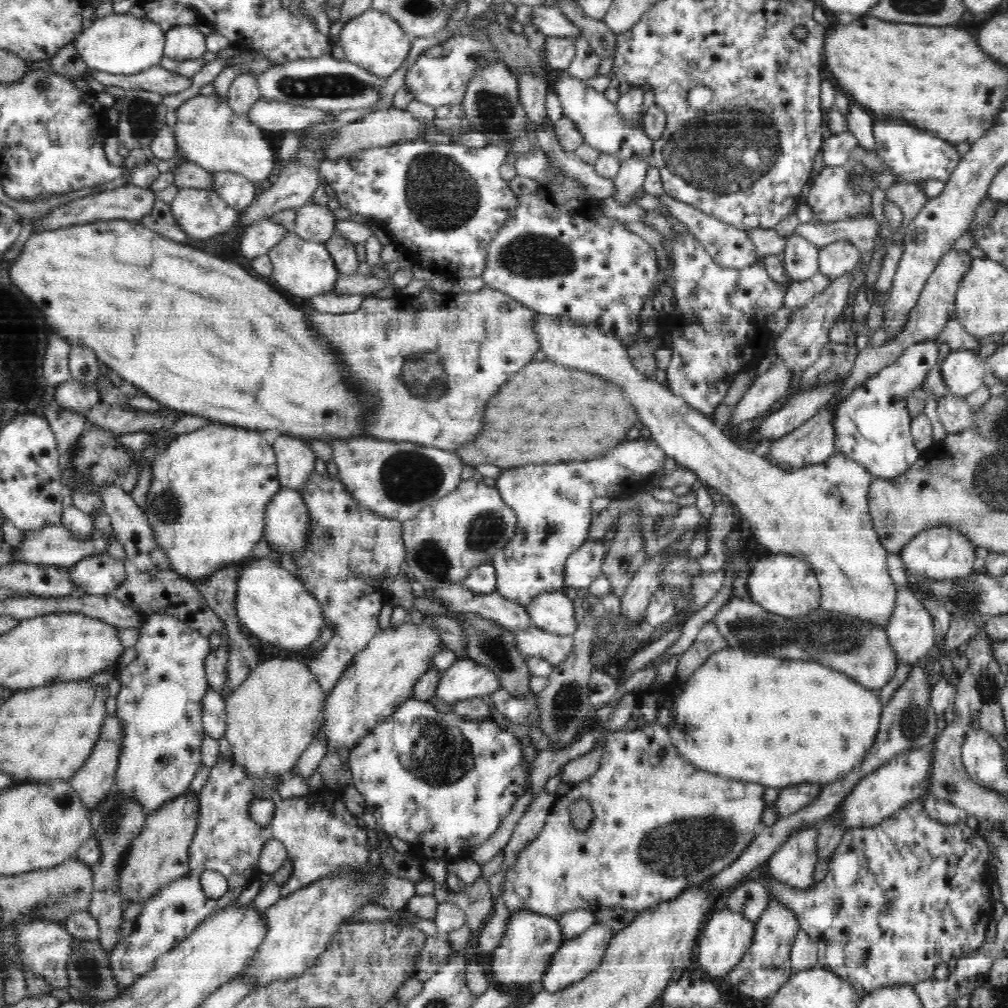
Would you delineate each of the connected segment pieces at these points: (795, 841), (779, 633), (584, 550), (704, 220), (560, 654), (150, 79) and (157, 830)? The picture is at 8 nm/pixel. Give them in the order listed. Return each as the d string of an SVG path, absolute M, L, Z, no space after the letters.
M806 825L794 831L767 860L769 875L792 891L810 891L815 886L818 829Z
M747 596L728 601L716 614L712 622L716 624L721 636L726 639L726 642L732 649L739 649L749 654L764 654L765 656L772 656L782 660L816 662L844 673L867 689L875 691L880 690L894 678L894 672L899 665L896 654L889 643L886 628L879 628L873 623L851 617L850 615L838 616L825 611L822 607L818 607L818 609L807 616L786 619L784 616L776 616L765 611L764 607L760 607L760 604L752 602Z
M609 538L592 541L592 539L585 540L583 545L574 551L568 558L564 572L564 588L573 588L577 590L588 589L592 581L598 576L602 575L603 558L608 552Z
M666 194L660 195L657 198L667 207L671 216L686 224L689 232L704 246L704 249L716 264L724 268L741 269L760 262L756 248L747 231L733 227L732 224L726 224L715 216L706 214L692 205L674 200Z
M532 625L528 632L513 632L516 649L524 656L540 658L553 666L568 660L575 651L575 640L572 636L557 636L549 634Z
M160 63L152 68L132 74L114 74L106 71L89 69L93 78L106 86L118 86L123 90L136 91L138 89L158 93L162 97L175 95L186 90L191 84L191 78L170 72Z
M188 789L146 819L144 830L132 841L121 862L120 880L116 884L121 900L144 904L159 891L160 887L187 875L188 850L196 832L199 810L198 797Z

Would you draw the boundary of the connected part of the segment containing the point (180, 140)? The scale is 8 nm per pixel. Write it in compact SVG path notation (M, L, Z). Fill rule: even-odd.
M217 94L196 95L189 98L178 110L176 110L176 124L173 130L177 141L177 149L183 153L183 158L188 162L196 163L208 173L228 172L244 176L254 185L267 185L270 174L274 173L274 150L270 142L264 138L262 129L244 116L234 113L227 100Z

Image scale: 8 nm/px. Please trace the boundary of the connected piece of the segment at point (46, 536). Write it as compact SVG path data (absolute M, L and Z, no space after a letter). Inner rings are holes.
M58 523L52 526L42 527L38 531L23 531L21 543L14 548L8 546L5 549L8 551L13 549L17 560L23 563L69 567L86 558L88 555L104 553L106 547L107 540L101 530L94 530L94 534L90 538L86 538L86 540L78 540L70 532L70 529Z

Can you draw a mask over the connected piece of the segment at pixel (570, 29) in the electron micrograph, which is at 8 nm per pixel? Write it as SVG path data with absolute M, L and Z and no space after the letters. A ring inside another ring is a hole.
M536 5L532 10L530 22L541 36L556 35L572 39L578 35L582 36L580 29L574 26L556 5Z

